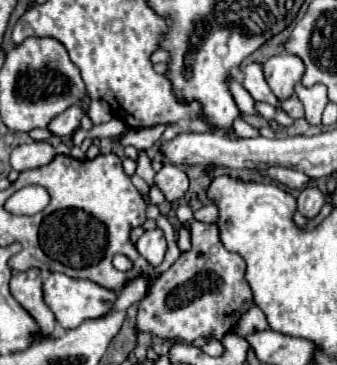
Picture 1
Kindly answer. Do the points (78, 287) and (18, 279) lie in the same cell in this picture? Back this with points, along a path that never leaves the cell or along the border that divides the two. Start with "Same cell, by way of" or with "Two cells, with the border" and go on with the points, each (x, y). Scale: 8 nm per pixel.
Two cells, with the border (45, 274), (43, 279), (43, 299), (44, 302), (48, 305), (48, 308), (50, 308), (50, 310), (52, 310), (52, 312), (54, 313), (57, 323)

